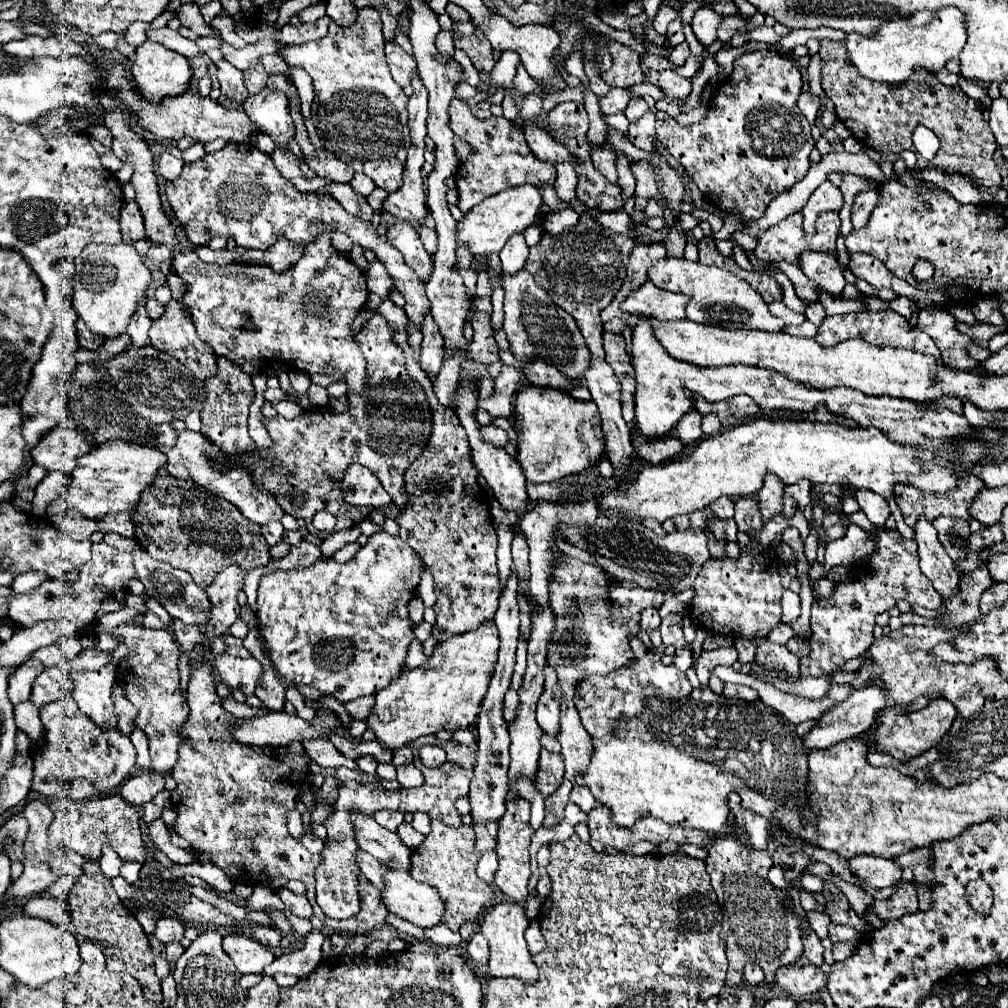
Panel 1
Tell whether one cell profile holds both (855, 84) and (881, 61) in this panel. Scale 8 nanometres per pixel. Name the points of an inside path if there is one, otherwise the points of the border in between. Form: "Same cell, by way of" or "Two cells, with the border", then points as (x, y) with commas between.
Two cells, with the border (843, 41), (847, 50), (848, 60), (864, 78), (898, 85), (913, 77), (917, 69), (926, 69), (928, 72), (934, 73)

